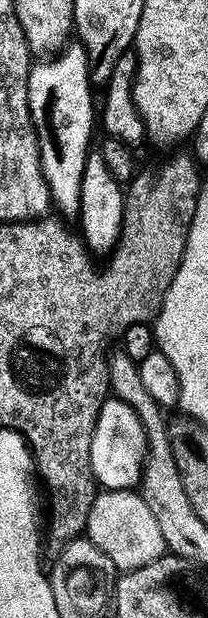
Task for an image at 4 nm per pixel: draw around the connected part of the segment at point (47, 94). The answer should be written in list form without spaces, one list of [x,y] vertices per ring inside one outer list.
[[[69,43],[56,55],[38,61],[41,62],[38,65],[36,62],[29,70],[27,99],[29,100],[29,114],[33,120],[33,129],[37,132],[41,174],[45,177],[45,184],[48,186],[52,204],[58,205],[62,209],[60,212],[66,218],[76,218],[80,211],[81,179],[91,152],[89,143],[93,139],[93,125],[95,129],[95,101],[93,105],[93,89],[89,86],[89,77],[91,78],[89,60],[85,54],[85,48],[81,44]]]

